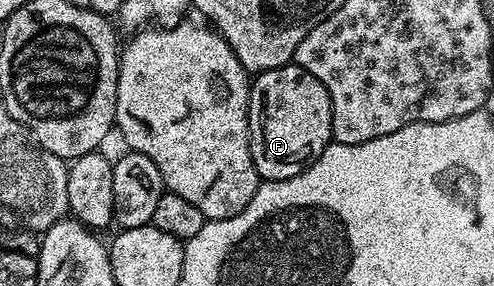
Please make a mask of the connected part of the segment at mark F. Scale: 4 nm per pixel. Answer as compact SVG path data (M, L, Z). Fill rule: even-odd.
M290 64L260 71L252 79L249 88L249 151L258 179L274 182L299 176L299 172L303 172L309 163L320 156L323 148L329 145L333 136L332 115L327 88L323 88L323 84L303 67Z

